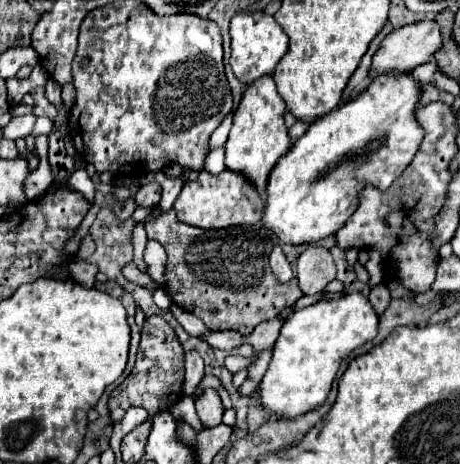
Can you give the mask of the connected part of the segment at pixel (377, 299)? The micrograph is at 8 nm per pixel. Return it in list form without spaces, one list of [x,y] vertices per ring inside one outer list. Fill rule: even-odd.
[[[379,283],[379,285],[375,285],[375,287],[371,289],[371,293],[369,293],[369,299],[371,299],[371,305],[373,305],[373,309],[375,309],[375,311],[381,315],[381,313],[387,309],[389,301],[391,301],[391,293],[389,293],[387,285]]]

